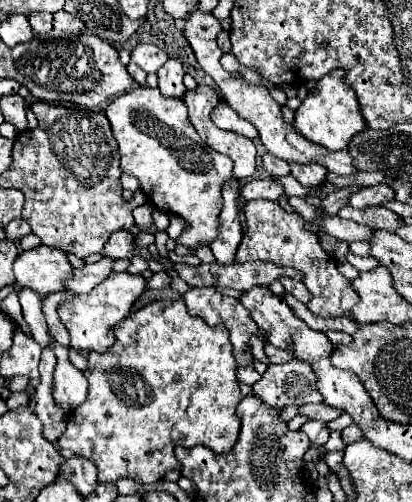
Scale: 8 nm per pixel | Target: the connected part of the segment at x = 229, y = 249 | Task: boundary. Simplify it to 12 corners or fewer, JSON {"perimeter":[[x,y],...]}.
{"perimeter":[[227,180],[219,236],[209,244],[219,264],[233,264],[243,236],[239,182]]}

